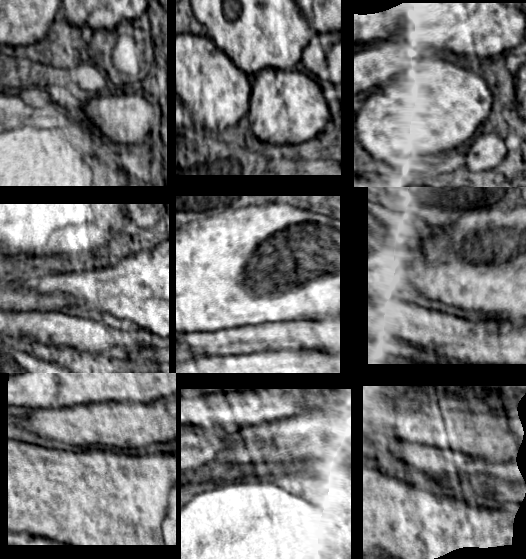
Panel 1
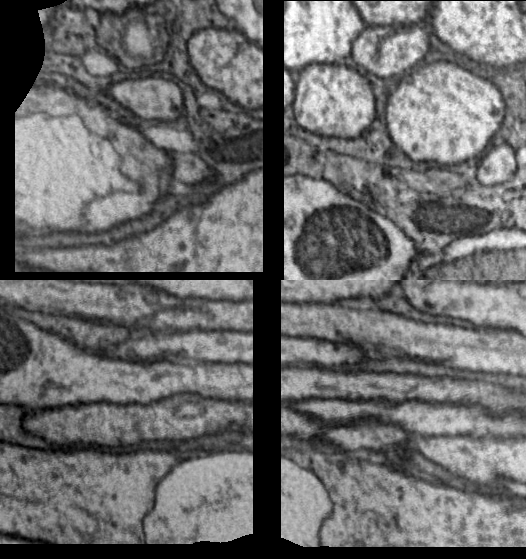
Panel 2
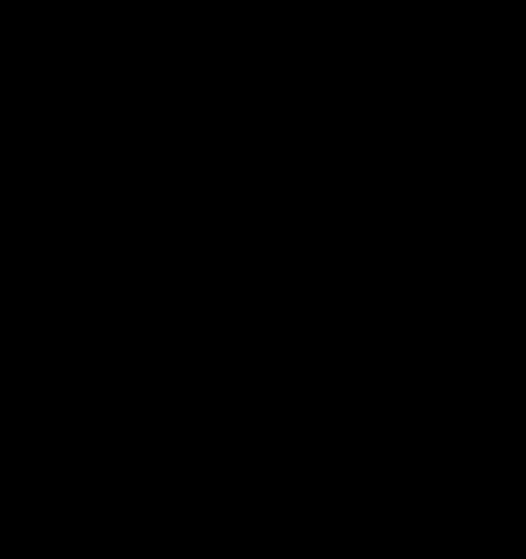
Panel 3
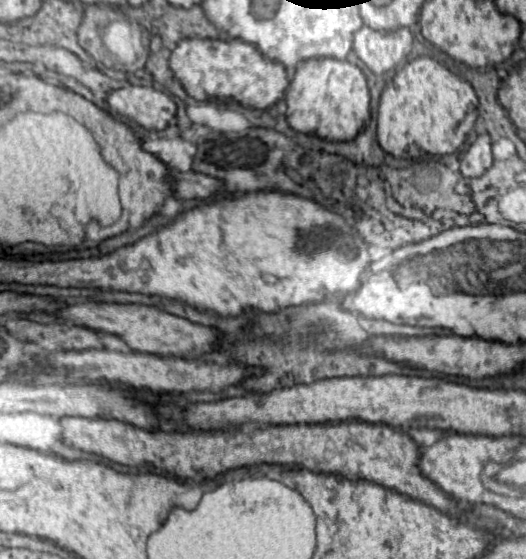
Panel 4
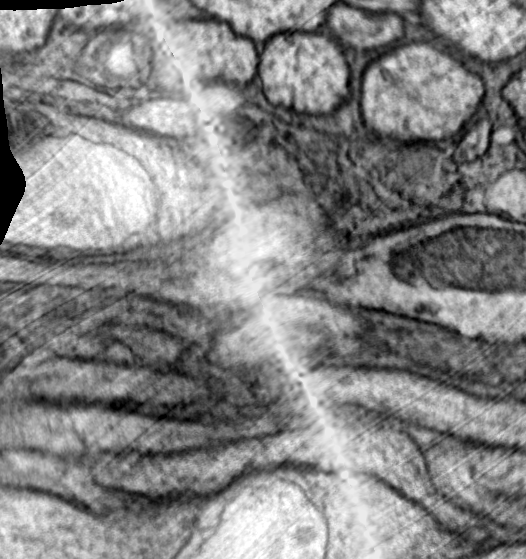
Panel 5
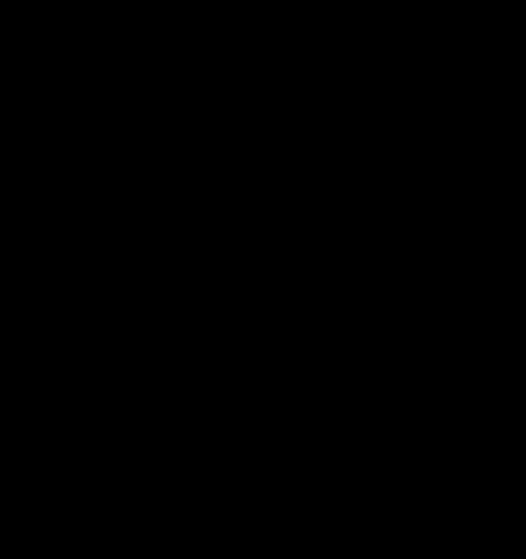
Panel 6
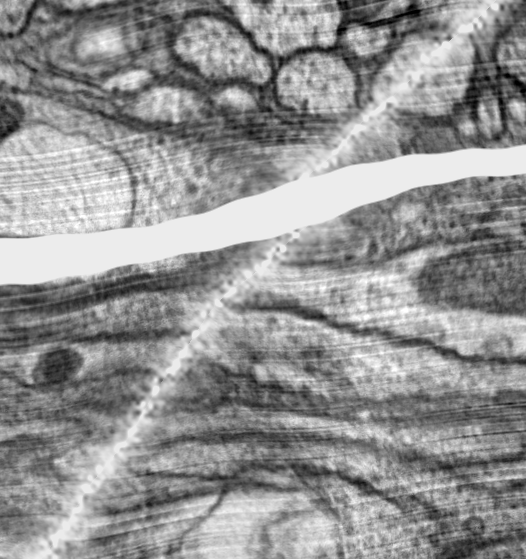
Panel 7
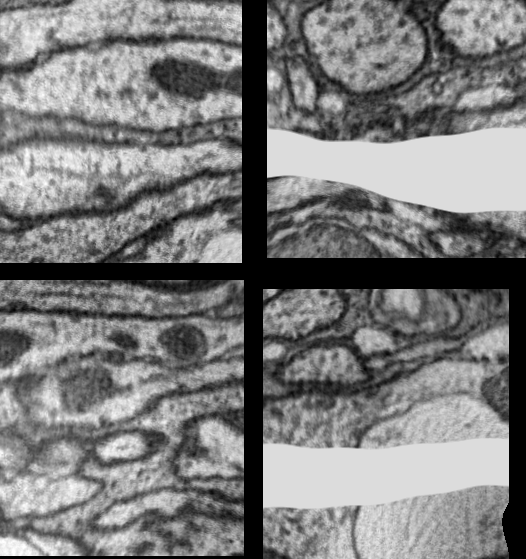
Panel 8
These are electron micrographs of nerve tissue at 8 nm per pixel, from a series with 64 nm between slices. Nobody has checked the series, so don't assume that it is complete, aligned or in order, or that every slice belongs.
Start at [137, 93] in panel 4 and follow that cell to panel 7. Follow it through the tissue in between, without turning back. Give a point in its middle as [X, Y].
[168, 106]

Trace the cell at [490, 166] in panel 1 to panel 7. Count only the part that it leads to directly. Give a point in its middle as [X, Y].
[489, 116]

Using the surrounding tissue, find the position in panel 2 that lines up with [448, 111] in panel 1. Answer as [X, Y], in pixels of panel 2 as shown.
[464, 122]

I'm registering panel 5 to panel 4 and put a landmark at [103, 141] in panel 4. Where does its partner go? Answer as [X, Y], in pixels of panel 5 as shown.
[123, 153]

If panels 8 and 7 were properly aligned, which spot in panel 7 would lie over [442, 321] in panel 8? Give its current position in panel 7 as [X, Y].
[52, 61]

